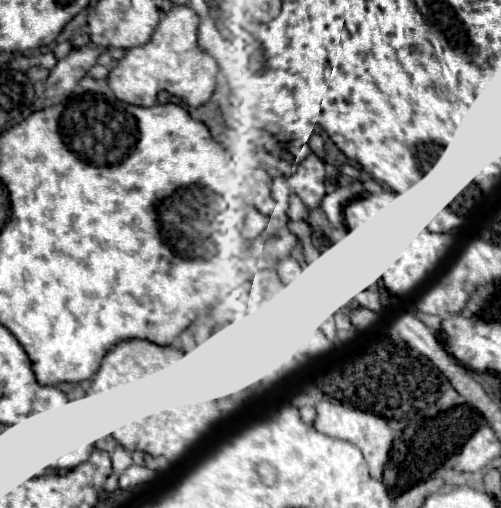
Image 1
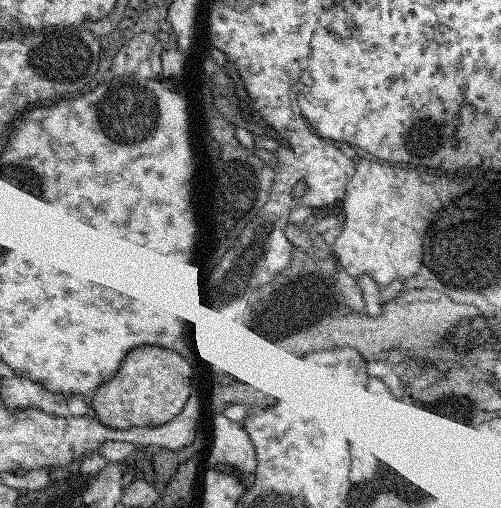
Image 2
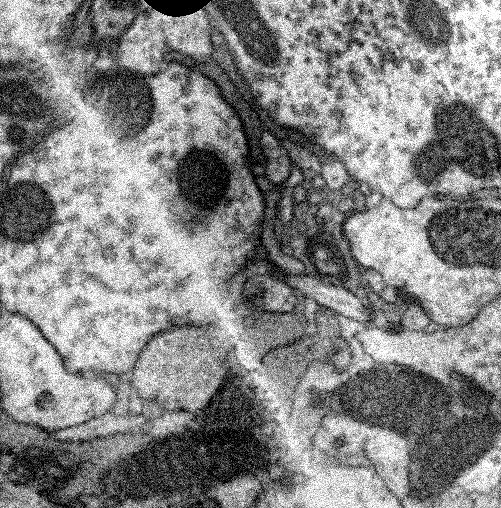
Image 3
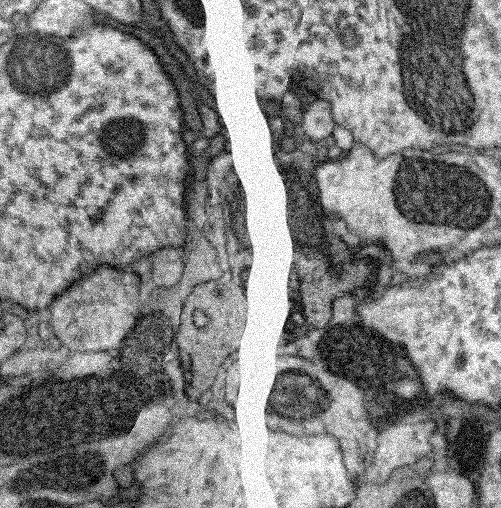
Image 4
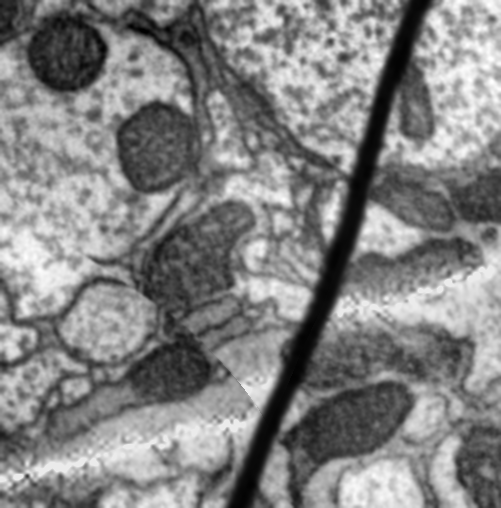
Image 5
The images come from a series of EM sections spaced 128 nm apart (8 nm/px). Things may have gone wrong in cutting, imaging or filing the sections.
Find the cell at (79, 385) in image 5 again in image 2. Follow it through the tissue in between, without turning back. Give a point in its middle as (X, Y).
(117, 452)

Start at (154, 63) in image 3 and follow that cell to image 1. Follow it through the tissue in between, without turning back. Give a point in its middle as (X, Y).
(175, 64)

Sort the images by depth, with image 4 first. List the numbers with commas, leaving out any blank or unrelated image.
4, 3, 1, 5, 2

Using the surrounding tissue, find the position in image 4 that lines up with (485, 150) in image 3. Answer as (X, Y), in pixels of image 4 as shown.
(460, 111)

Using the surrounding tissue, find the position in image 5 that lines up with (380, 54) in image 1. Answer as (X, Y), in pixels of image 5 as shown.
(348, 52)

